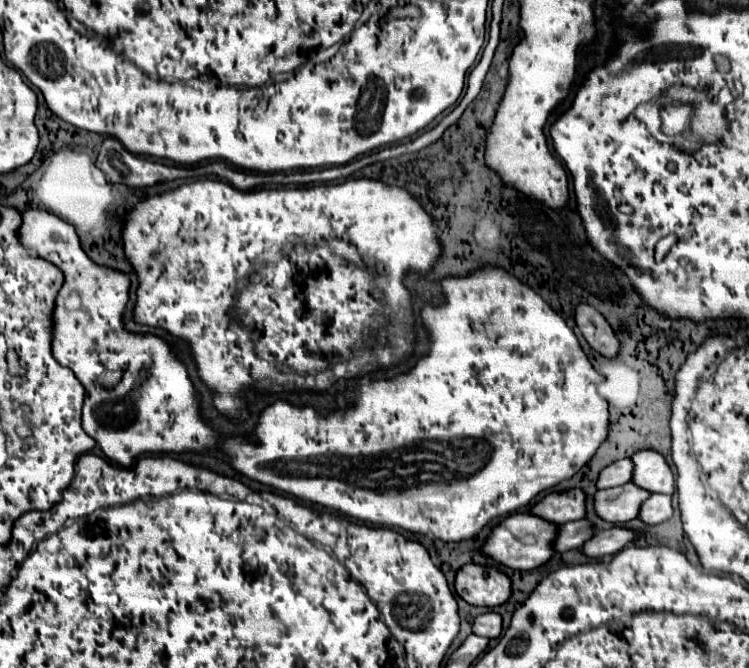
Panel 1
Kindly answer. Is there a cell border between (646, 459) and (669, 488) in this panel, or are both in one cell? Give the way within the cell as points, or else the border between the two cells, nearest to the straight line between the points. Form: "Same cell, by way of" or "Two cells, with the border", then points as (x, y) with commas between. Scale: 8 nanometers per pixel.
Same cell, by way of (667, 478)

